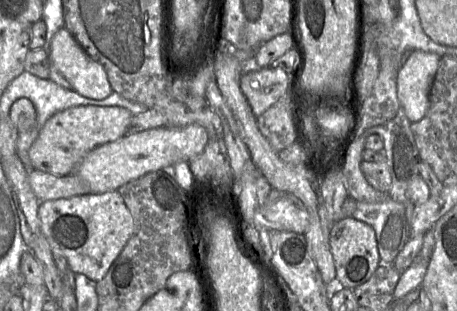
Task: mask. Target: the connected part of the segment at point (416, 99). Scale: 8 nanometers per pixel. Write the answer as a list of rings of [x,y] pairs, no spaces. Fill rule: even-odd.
[[[413,50],[403,54],[397,75],[397,95],[411,122],[420,121],[429,108],[429,96],[441,56]]]

